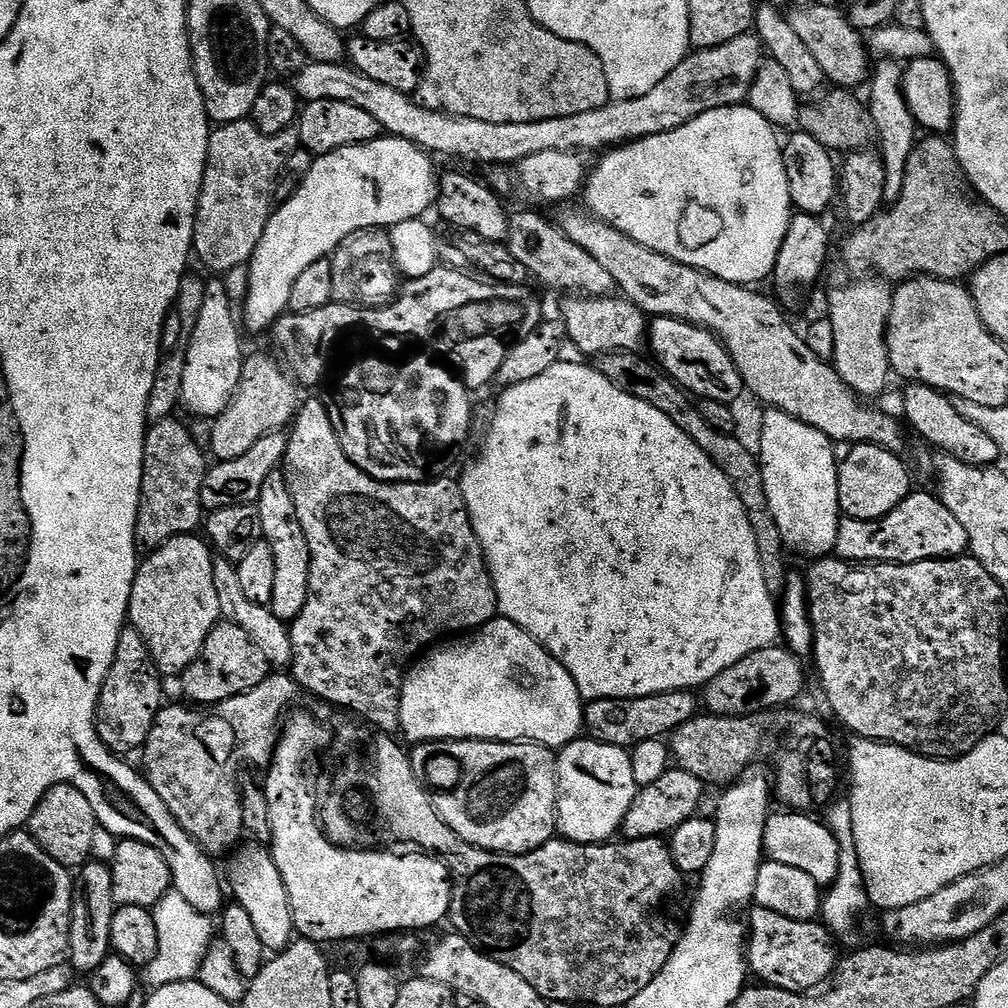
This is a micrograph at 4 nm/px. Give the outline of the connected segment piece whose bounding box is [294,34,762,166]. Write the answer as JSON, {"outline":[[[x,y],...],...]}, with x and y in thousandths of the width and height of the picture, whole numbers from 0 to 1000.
{"outline":[[[733,36],[716,46],[688,51],[645,93],[637,97],[607,99],[593,109],[580,109],[578,113],[565,113],[562,117],[546,117],[538,121],[474,121],[474,117],[443,115],[420,107],[407,97],[406,92],[396,91],[380,81],[371,81],[363,73],[344,63],[308,62],[292,76],[295,95],[302,101],[347,101],[364,109],[377,122],[386,135],[406,139],[426,153],[438,151],[440,155],[453,155],[456,159],[470,159],[474,163],[504,163],[510,165],[526,153],[539,150],[575,151],[581,147],[604,148],[649,133],[673,129],[700,109],[723,107],[737,103],[744,93],[744,85],[756,63],[756,45],[753,36]]]}

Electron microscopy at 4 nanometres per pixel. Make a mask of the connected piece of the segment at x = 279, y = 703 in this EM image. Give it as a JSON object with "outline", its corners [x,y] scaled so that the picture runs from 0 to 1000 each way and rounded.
{"outline":[[[268,669],[252,685],[241,690],[231,690],[228,694],[221,694],[213,699],[212,706],[218,715],[210,714],[209,705],[198,700],[186,700],[168,697],[160,701],[153,712],[153,720],[145,732],[141,743],[143,762],[141,768],[153,780],[157,792],[165,796],[169,808],[196,835],[201,845],[211,851],[225,850],[239,836],[242,829],[240,819],[240,800],[238,799],[239,775],[234,775],[234,769],[241,758],[255,758],[258,764],[265,763],[270,756],[270,747],[274,745],[274,736],[278,733],[280,715],[284,707],[291,701],[290,697],[300,690],[300,684],[289,670]]]}

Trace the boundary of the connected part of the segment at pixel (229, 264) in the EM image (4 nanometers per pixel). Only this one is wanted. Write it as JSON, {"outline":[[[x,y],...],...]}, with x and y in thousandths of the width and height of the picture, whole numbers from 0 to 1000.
{"outline":[[[237,119],[209,128],[204,169],[194,201],[190,245],[207,271],[221,272],[243,265],[272,209],[272,185],[284,157],[298,146],[298,128],[291,125],[280,133],[260,133],[248,121]]]}

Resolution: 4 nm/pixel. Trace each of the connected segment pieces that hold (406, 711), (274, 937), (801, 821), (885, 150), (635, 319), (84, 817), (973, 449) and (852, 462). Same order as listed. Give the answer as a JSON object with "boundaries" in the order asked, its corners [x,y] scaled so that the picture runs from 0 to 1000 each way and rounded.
{"boundaries":[[[[493,613],[486,618],[480,619],[467,629],[457,630],[455,633],[445,634],[443,637],[434,638],[426,642],[402,666],[401,680],[397,686],[397,726],[405,729],[409,736],[420,736],[422,734],[494,734],[497,736],[527,736],[539,738],[541,742],[555,744],[561,742],[576,729],[579,722],[579,700],[580,695],[575,689],[573,681],[569,681],[569,673],[533,635],[522,625],[518,625],[510,617]]],[[[242,835],[225,850],[224,856],[224,877],[228,882],[229,892],[247,904],[252,915],[252,924],[255,925],[262,941],[283,941],[292,933],[290,904],[288,891],[284,887],[284,875],[280,875],[280,867],[276,867],[276,859],[272,859],[269,844],[261,837]]],[[[774,804],[774,807],[763,809],[760,815],[760,823],[758,824],[758,848],[762,853],[768,855],[776,855],[780,859],[788,859],[792,863],[796,863],[800,867],[804,867],[804,871],[808,871],[808,875],[814,879],[824,879],[831,867],[832,859],[832,841],[831,835],[828,833],[827,827],[821,821],[816,813],[806,808],[799,808],[789,804]]],[[[872,61],[864,68],[864,83],[865,88],[862,89],[861,95],[859,94],[859,102],[863,117],[867,121],[871,154],[879,169],[877,201],[883,204],[887,200],[891,200],[891,192],[895,192],[895,181],[899,181],[899,161],[903,161],[903,153],[911,142],[911,134],[909,135],[911,124],[907,113],[903,113],[903,105],[897,96],[897,67],[890,61]]],[[[563,296],[558,316],[562,337],[579,353],[590,355],[603,349],[631,349],[641,337],[641,312],[622,296]]],[[[59,778],[46,787],[42,796],[38,796],[26,821],[54,855],[68,863],[78,863],[92,852],[90,840],[95,818],[93,800],[89,800],[85,788],[71,778]]],[[[902,380],[897,389],[897,413],[896,416],[905,420],[905,425],[921,440],[929,443],[930,449],[950,454],[950,458],[958,458],[962,462],[974,462],[975,464],[987,461],[993,455],[990,442],[985,437],[970,427],[966,419],[958,419],[954,411],[944,401],[943,396],[930,385],[924,385],[918,381]]],[[[846,440],[840,445],[841,453],[832,457],[831,494],[833,507],[837,512],[846,512],[849,516],[873,516],[883,506],[887,506],[906,487],[905,472],[901,464],[892,455],[890,449],[882,448],[880,444],[872,444],[869,440]]]]}

